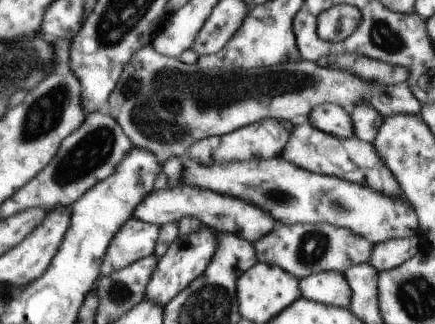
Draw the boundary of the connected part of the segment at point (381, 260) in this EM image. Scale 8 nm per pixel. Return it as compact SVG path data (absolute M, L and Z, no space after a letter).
M412 236L412 238L390 239L375 244L368 263L376 272L400 266L418 253L418 239L418 236Z

